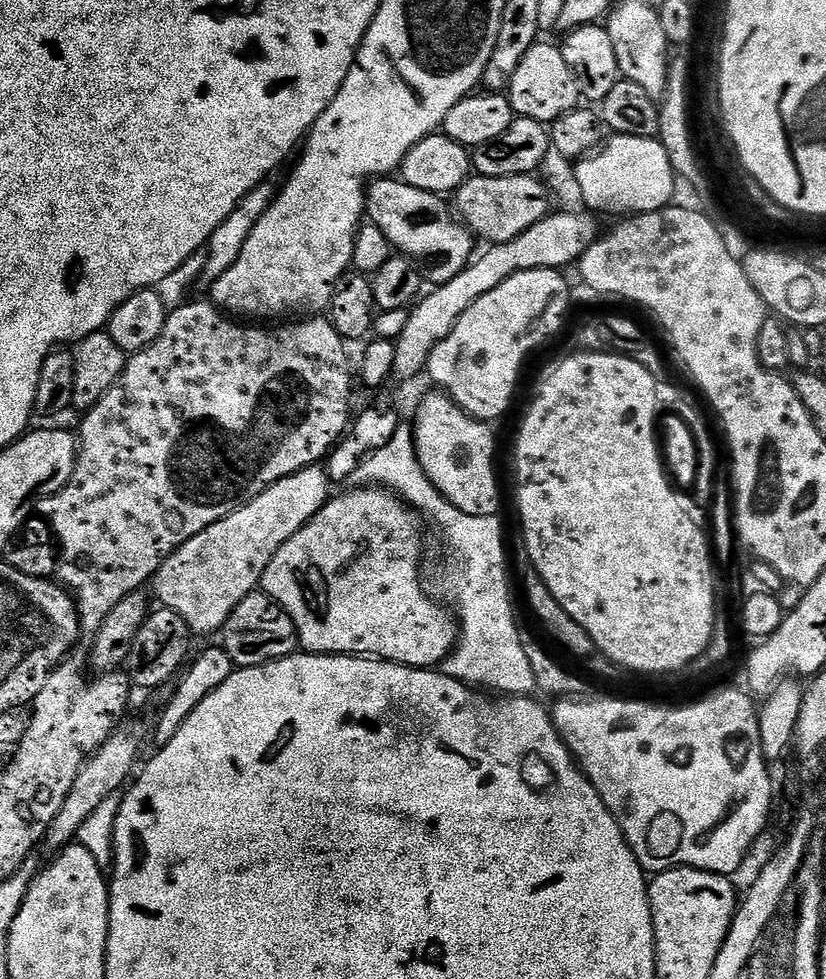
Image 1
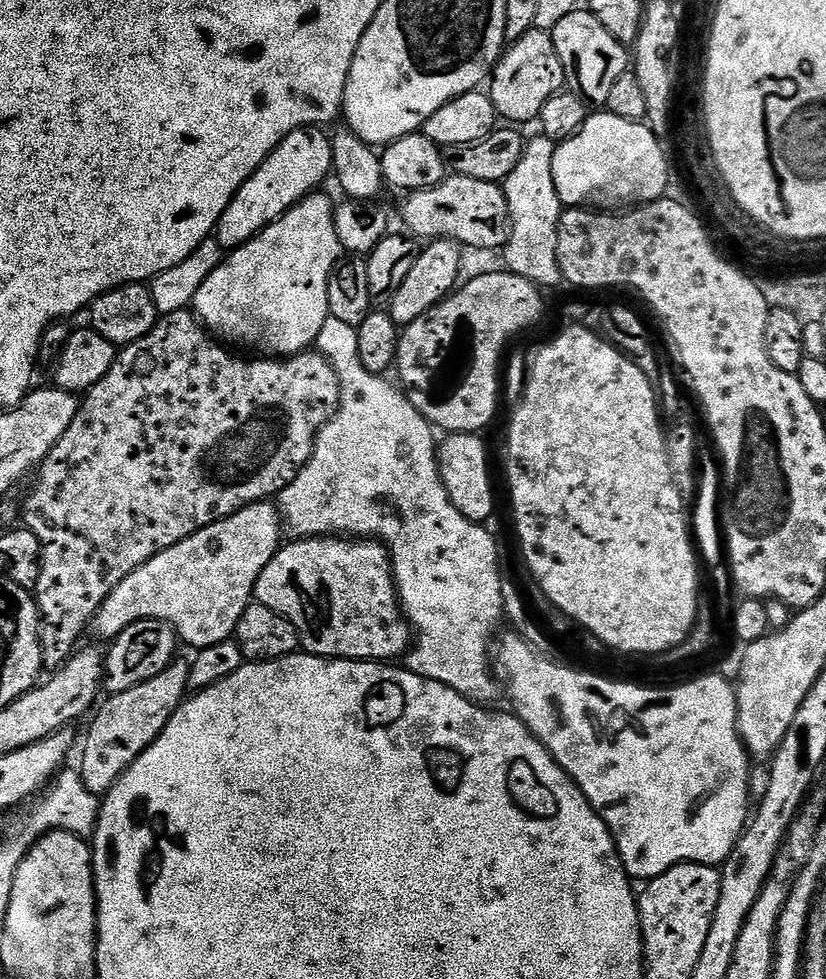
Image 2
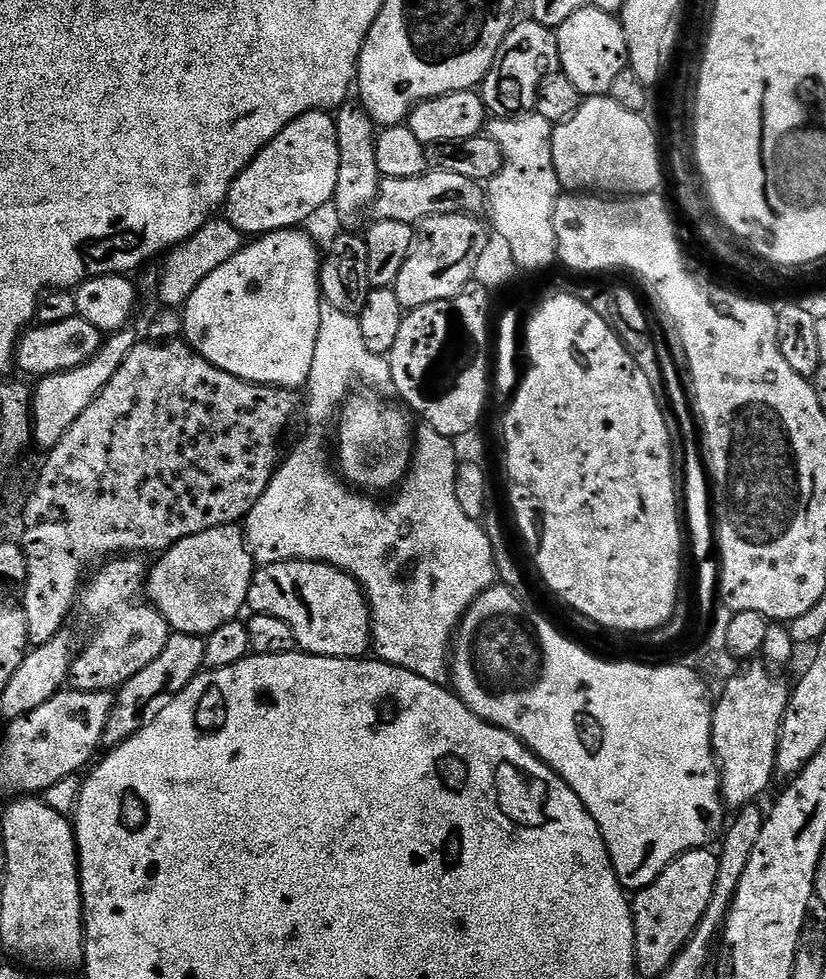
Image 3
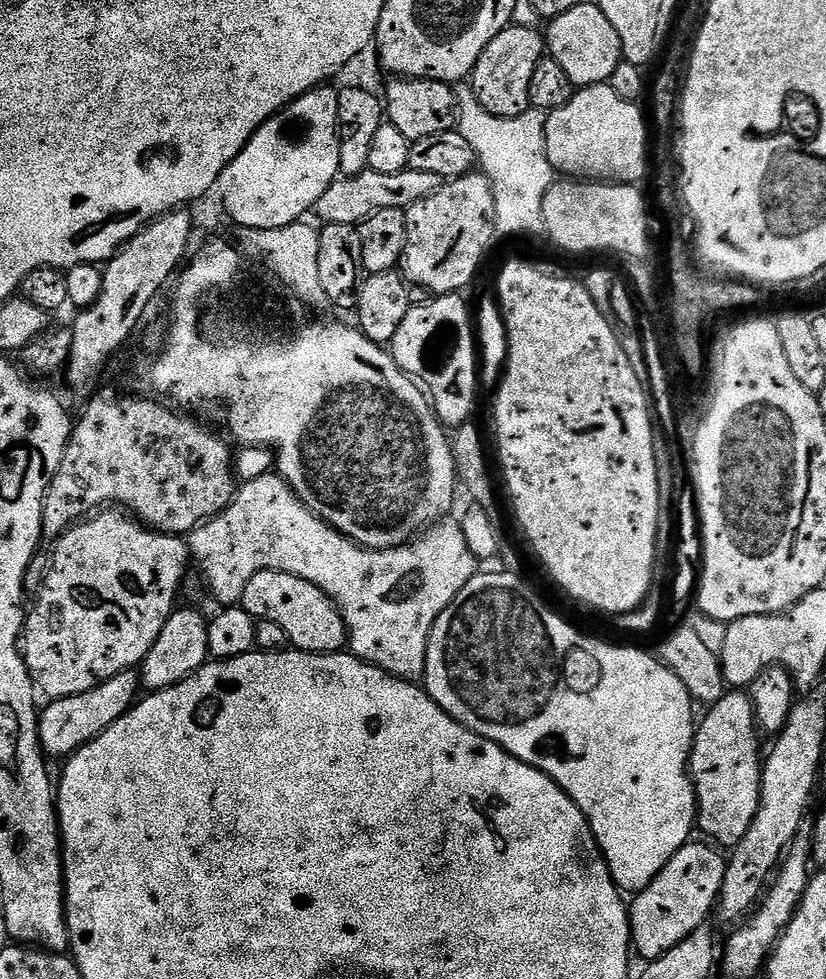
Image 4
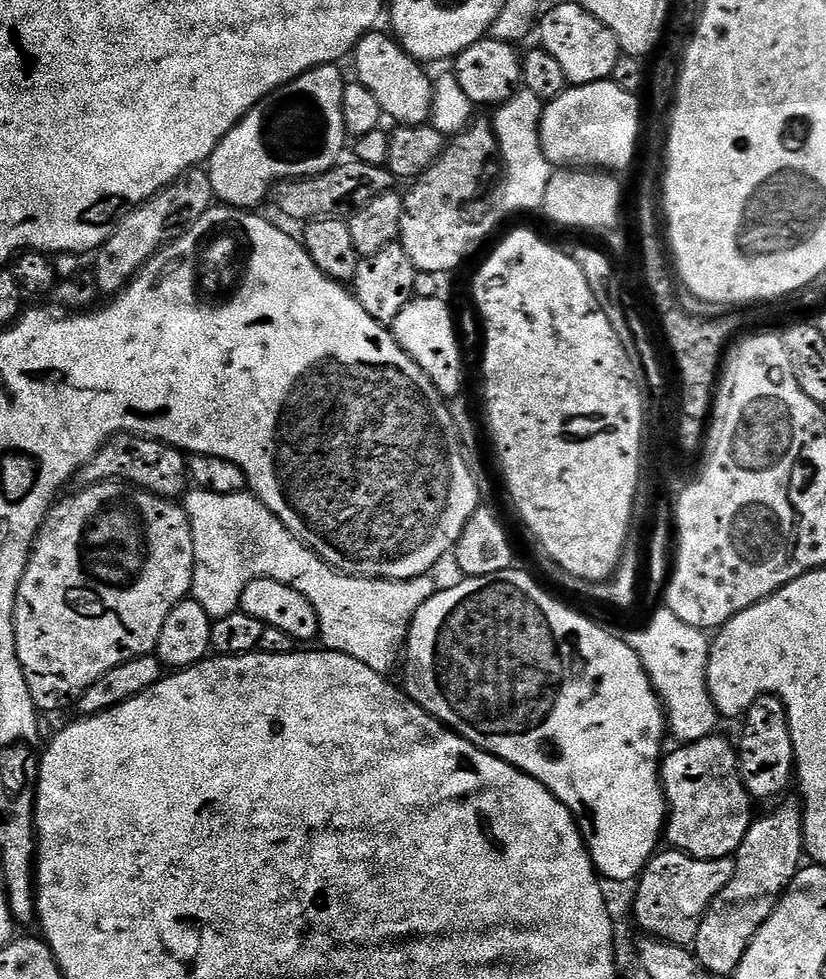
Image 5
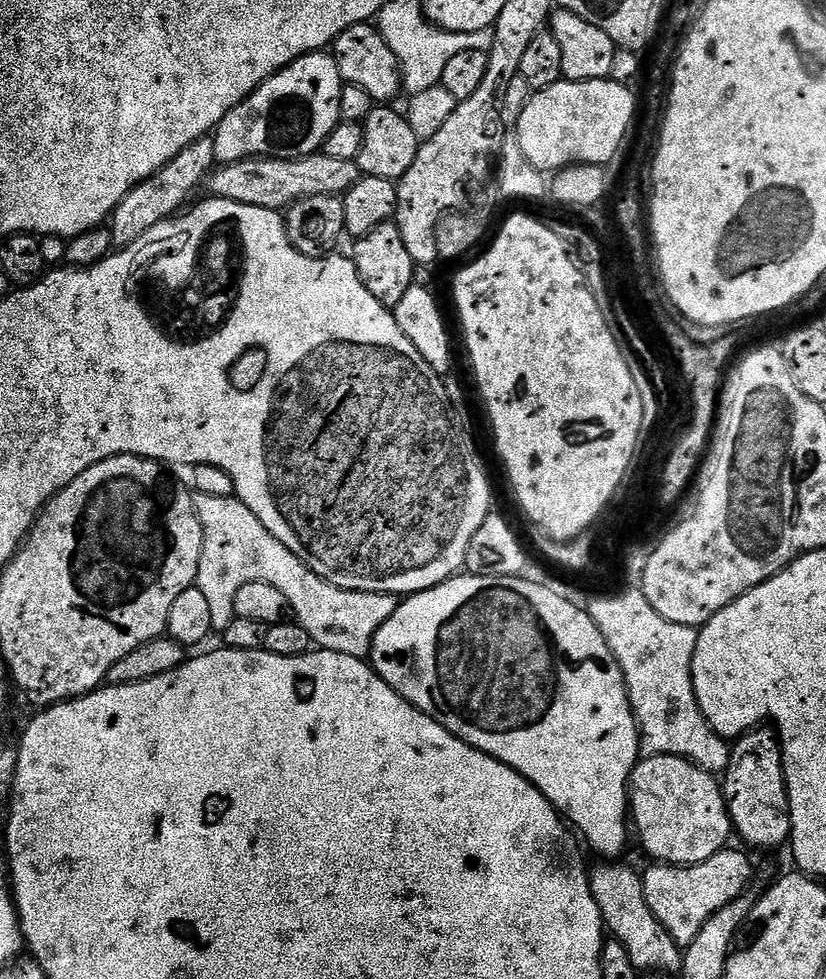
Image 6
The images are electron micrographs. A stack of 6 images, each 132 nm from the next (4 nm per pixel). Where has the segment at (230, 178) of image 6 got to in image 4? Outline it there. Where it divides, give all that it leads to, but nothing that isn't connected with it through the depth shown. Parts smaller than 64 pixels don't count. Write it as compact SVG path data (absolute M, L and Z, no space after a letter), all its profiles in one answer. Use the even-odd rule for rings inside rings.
M410 167L403 168L398 174L378 174L366 170L357 176L337 178L330 186L330 190L326 190L322 198L318 198L314 216L317 216L315 219L321 225L355 224L359 226L378 210L390 210L391 208L406 210L414 206L414 202L438 191L441 183L438 174L429 174L426 170L414 170Z

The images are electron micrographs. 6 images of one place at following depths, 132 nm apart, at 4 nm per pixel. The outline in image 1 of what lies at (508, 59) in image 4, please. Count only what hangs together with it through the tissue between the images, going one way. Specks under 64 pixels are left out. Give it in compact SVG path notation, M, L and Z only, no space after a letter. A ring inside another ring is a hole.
M538 42L526 50L522 62L518 62L518 70L514 70L514 78L510 78L506 95L513 113L519 118L530 118L539 124L550 126L567 112L581 107L582 97L578 90L578 82L574 78L574 70L566 66L566 58L559 47Z

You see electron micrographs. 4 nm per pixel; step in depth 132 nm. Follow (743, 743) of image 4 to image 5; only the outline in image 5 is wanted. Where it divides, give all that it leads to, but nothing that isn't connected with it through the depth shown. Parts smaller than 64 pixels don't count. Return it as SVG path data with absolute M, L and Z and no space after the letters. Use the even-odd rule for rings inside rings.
M720 735L681 743L663 757L660 766L660 784L668 799L667 843L675 851L703 860L735 854L754 819L754 801L738 771L737 745Z

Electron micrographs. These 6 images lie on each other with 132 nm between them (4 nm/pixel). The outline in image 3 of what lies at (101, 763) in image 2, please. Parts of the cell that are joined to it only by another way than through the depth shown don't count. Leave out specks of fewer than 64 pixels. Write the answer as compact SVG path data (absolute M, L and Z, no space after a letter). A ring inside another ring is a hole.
M172 632L166 646L162 646L162 654L158 654L158 658L150 662L150 666L138 670L134 678L130 678L118 689L112 701L110 718L106 722L104 731L103 747L105 749L111 750L117 744L126 742L131 736L138 734L138 730L154 722L154 718L158 718L158 714L166 710L168 701L177 696L194 677L200 675L206 658L204 641L203 636Z

